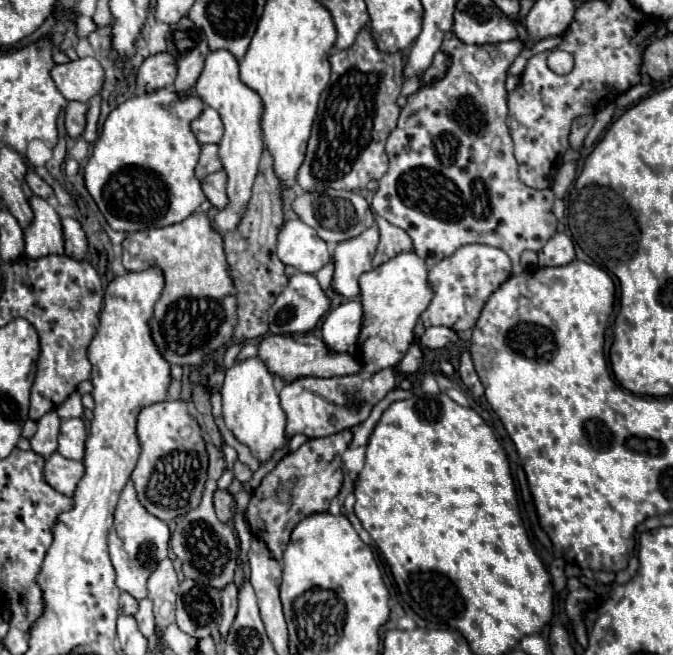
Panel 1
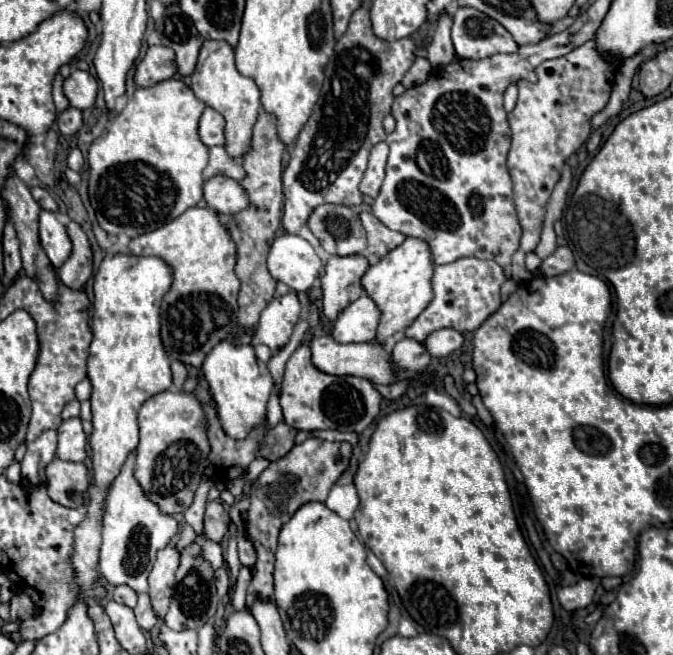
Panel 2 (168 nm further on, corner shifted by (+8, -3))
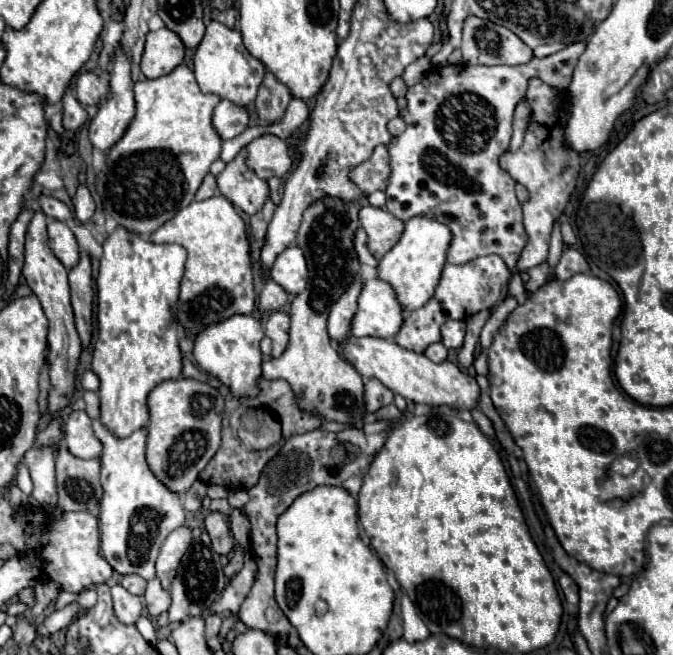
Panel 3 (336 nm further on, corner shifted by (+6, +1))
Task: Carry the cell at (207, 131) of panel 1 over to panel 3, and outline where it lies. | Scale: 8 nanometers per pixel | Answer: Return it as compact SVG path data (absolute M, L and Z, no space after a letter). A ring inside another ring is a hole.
M223 99L213 113L213 125L217 127L217 133L221 139L233 139L241 135L247 129L249 123L249 107L243 111L243 107L235 107L235 103Z

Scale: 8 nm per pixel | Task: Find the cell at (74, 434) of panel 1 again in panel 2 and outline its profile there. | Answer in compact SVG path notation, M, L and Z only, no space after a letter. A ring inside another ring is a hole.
M67 419L57 429L57 457L63 461L85 461L87 457L87 437L81 427L81 419Z

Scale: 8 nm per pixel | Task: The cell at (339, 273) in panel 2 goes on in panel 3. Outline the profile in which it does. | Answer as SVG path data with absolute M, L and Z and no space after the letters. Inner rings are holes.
M359 281L351 283L349 289L331 307L331 313L329 313L329 335L337 343L343 343L343 339L349 337L351 319L355 317L355 307L357 307L359 291L361 291L361 283Z

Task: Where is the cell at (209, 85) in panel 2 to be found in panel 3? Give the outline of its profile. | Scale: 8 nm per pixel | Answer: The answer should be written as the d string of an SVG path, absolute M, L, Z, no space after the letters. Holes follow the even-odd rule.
M209 21L205 37L195 49L195 79L203 93L215 93L221 99L229 99L237 105L251 105L255 101L257 89L265 77L265 67L259 59L255 59L243 45L241 33L231 29L219 21Z

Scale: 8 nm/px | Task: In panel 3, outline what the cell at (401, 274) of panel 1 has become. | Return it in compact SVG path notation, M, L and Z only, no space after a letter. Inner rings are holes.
M417 215L415 219L405 221L405 231L403 231L401 239L379 261L379 277L395 289L403 309L407 309L407 311L419 309L431 299L431 295L435 293L435 287L441 279L449 243L451 243L451 229L443 227L443 223L439 223L437 219Z

